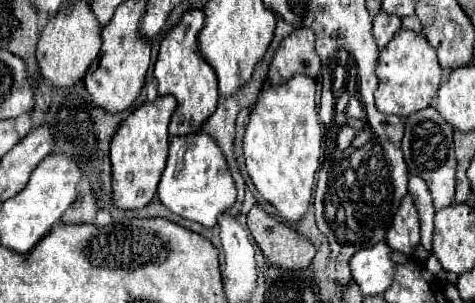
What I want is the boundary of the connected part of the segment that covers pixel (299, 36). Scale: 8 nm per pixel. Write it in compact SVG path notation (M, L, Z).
M296 29L278 47L270 71L270 85L282 85L294 75L310 75L312 79L320 73L320 59L314 51L314 33L310 29Z

